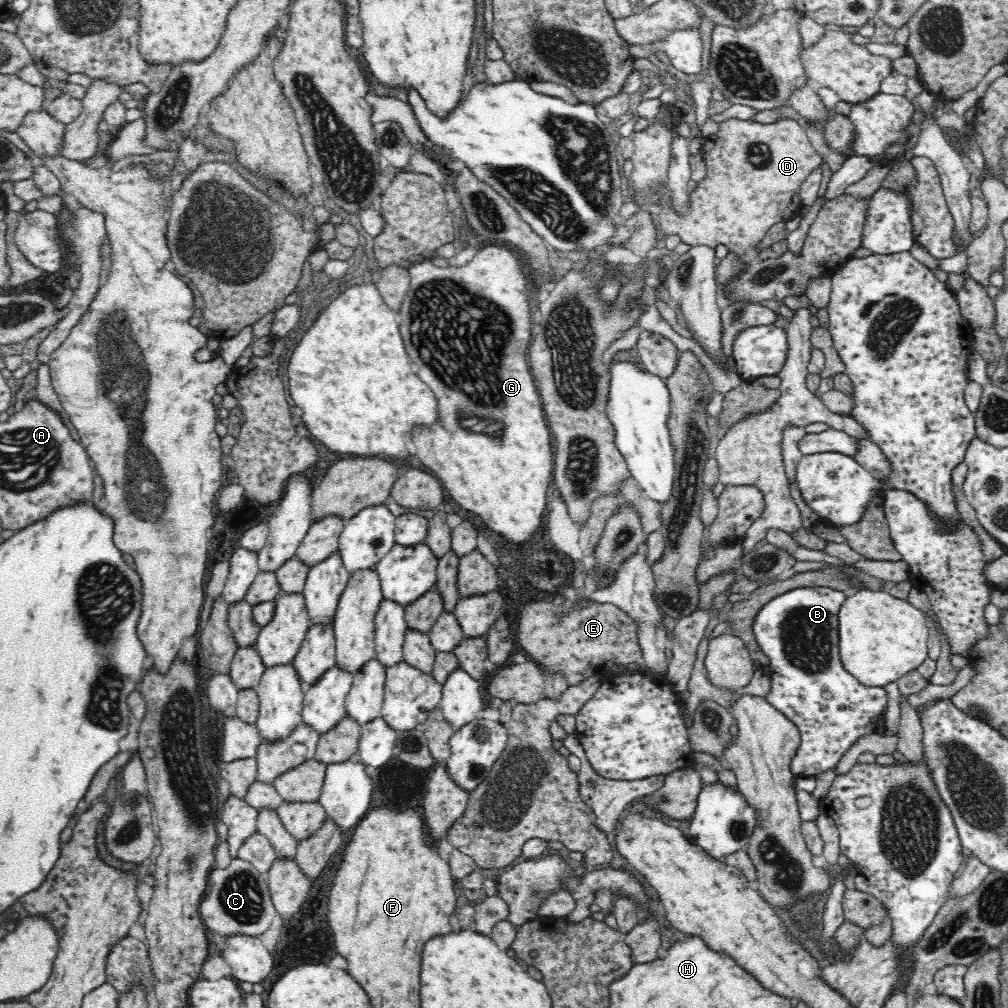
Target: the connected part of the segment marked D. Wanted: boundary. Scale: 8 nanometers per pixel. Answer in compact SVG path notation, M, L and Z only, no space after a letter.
M782 116L782 118L778 118L776 122L772 122L771 124L764 124L754 120L742 120L736 117L732 117L721 122L719 127L720 130L717 134L712 134L711 136L703 139L703 146L701 147L701 150L703 159L705 160L706 175L702 181L698 182L696 188L694 188L692 190L692 194L690 194L690 213L686 217L678 217L678 215L676 215L676 213L670 209L669 190L667 190L667 187L664 186L665 200L661 203L660 206L660 209L662 210L656 211L656 214L658 214L658 228L661 230L661 232L666 234L666 236L671 234L680 235L681 242L691 246L710 245L715 248L719 244L723 244L726 246L726 248L728 248L729 251L736 251L740 253L744 259L754 262L758 252L760 252L760 250L755 250L755 244L765 236L767 230L778 222L786 222L793 216L798 215L798 212L800 212L803 207L801 199L798 197L798 192L800 192L800 185L806 180L813 170L820 167L822 161L818 152L810 143L810 140L808 140L808 136L806 136L802 130L800 122L792 120L792 118L784 118L784 116Z

